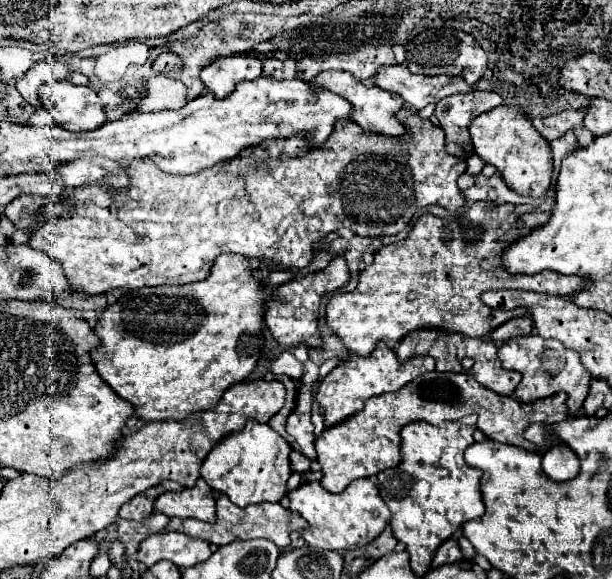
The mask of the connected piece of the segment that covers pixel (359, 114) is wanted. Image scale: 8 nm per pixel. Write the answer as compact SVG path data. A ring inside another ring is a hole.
M324 71L320 73L318 77L314 77L310 81L312 85L318 85L318 87L326 87L330 89L332 93L348 99L354 107L352 111L352 119L354 123L358 123L362 129L366 131L374 131L374 133L382 133L382 135L394 135L394 137L402 137L406 133L404 125L398 123L398 111L404 109L404 101L400 99L400 95L392 93L392 91L386 91L386 89L380 89L380 87L372 87L372 85L364 85L360 81L356 81L350 73L346 71Z

